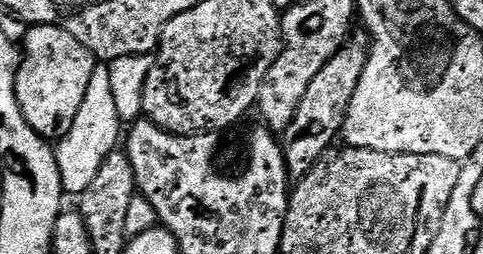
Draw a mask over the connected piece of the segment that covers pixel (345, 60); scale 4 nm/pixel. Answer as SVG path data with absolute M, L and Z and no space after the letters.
M346 38L341 44L333 60L317 74L315 81L307 89L307 97L301 102L296 122L296 126L301 127L301 136L290 147L287 147L287 166L290 176L307 174L313 167L309 158L312 155L317 159L323 158L328 153L329 146L339 139L339 132L342 130L345 116L349 111L349 99L358 94L362 86L361 78L365 72L365 62L369 59L366 40L353 38Z

